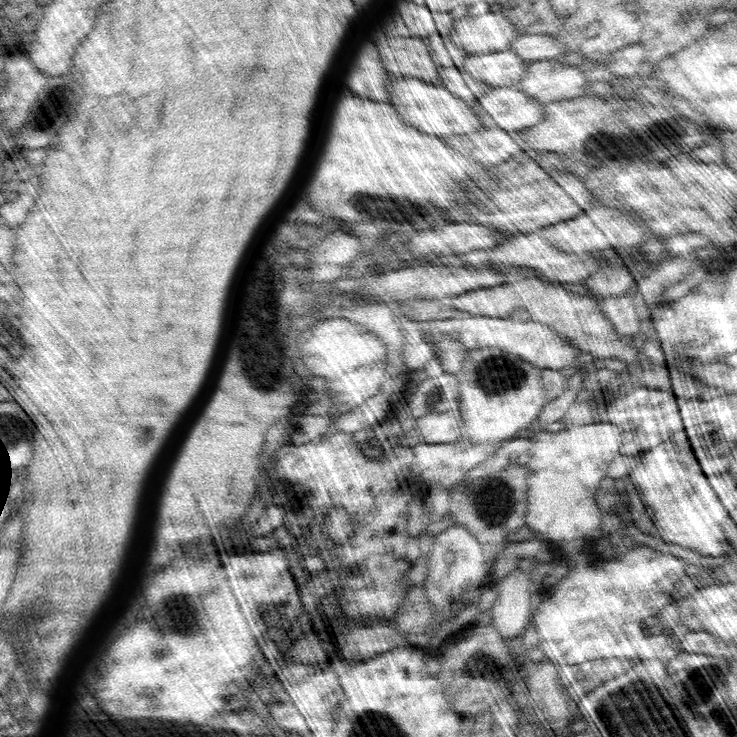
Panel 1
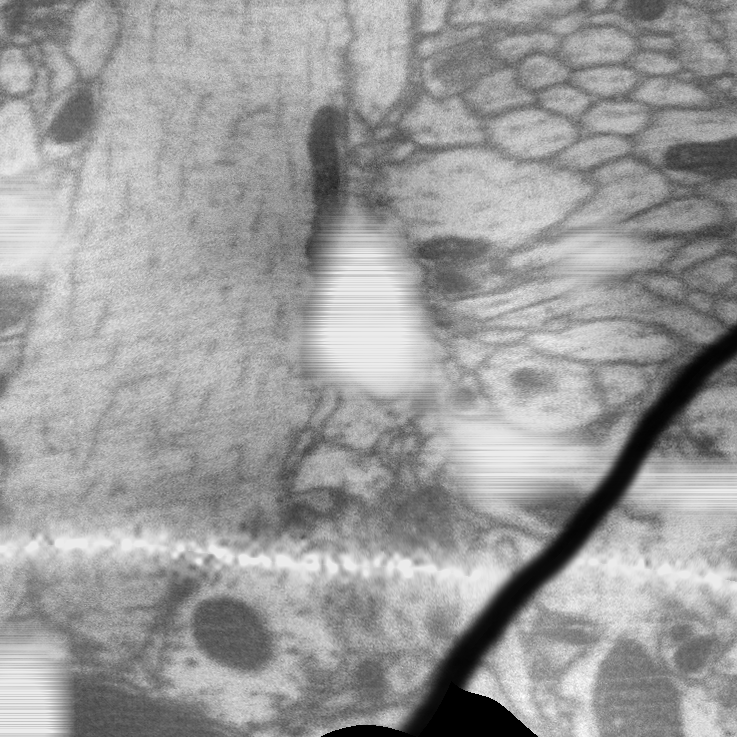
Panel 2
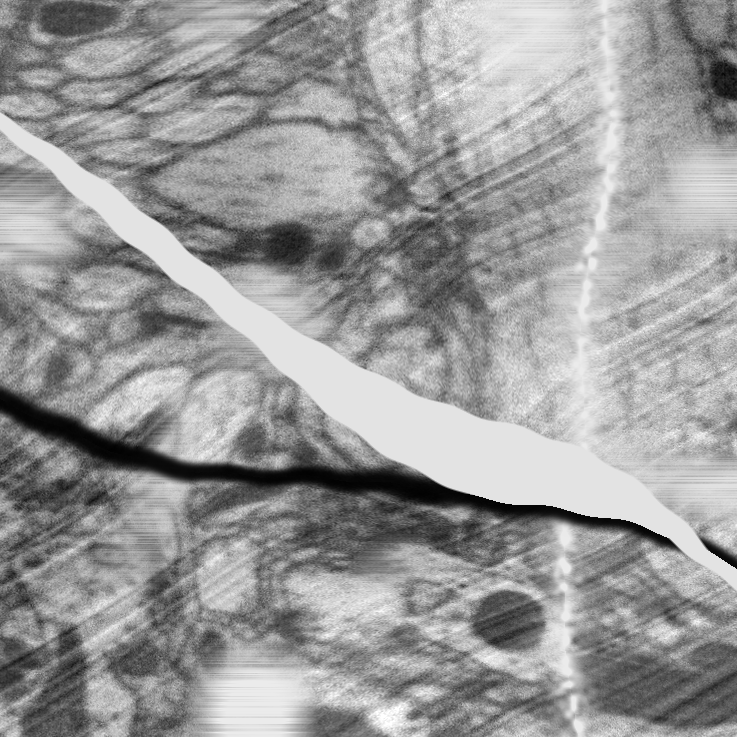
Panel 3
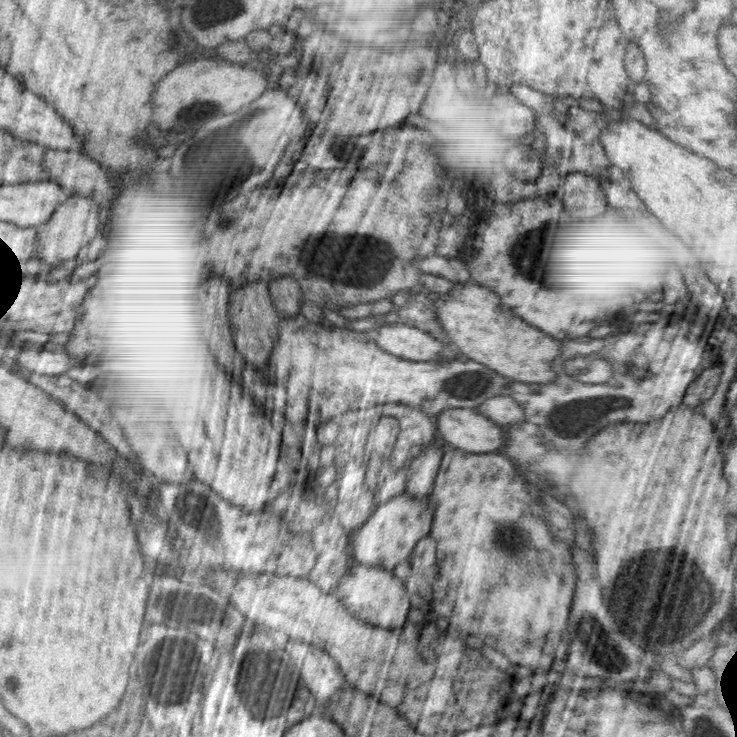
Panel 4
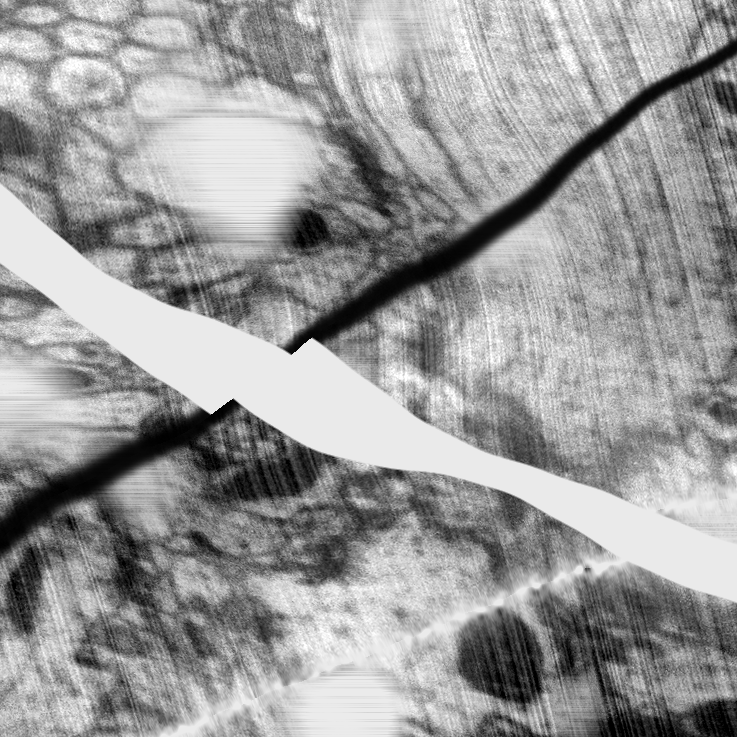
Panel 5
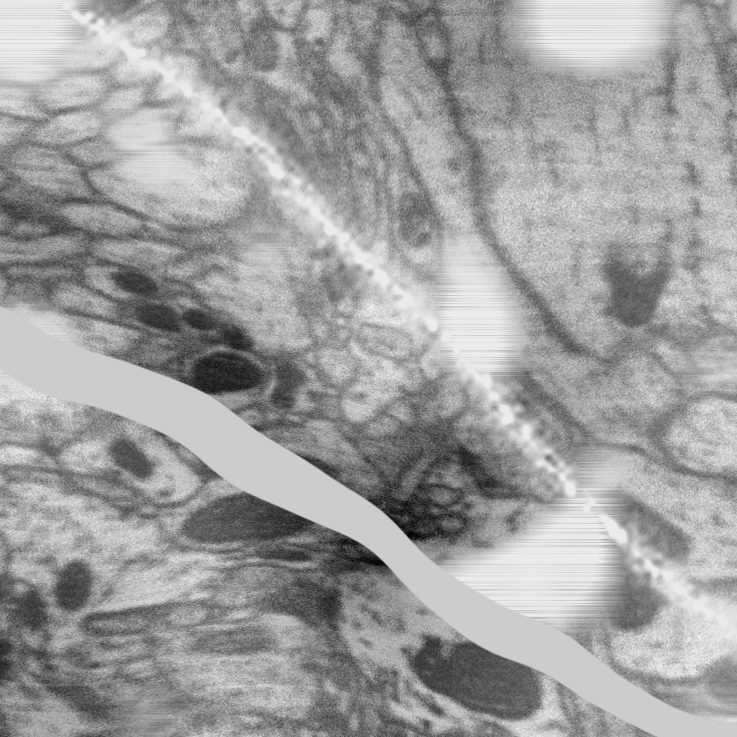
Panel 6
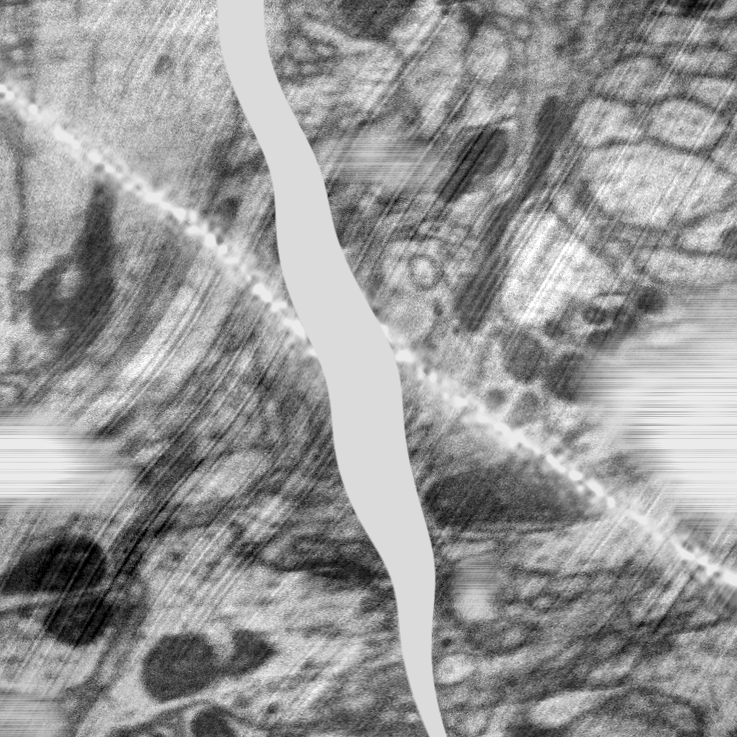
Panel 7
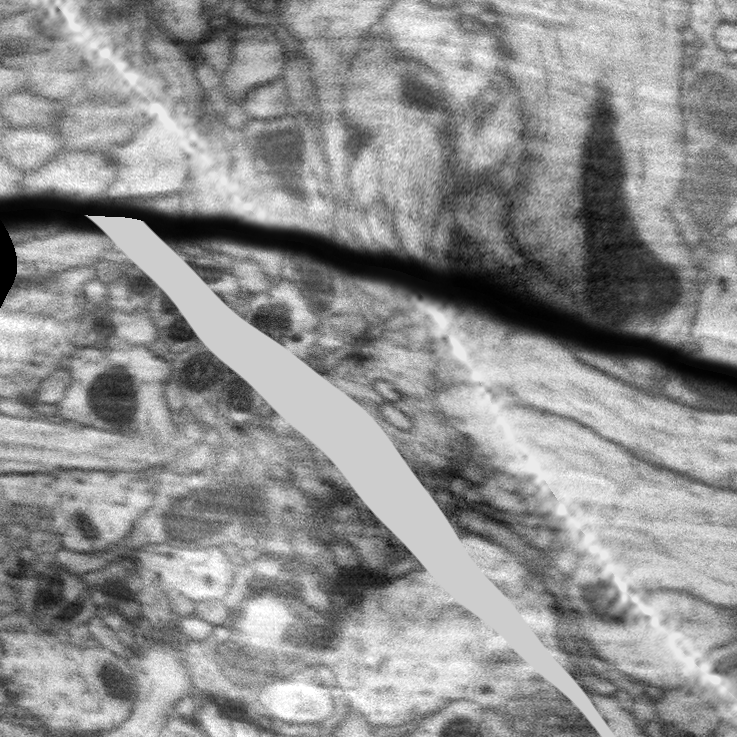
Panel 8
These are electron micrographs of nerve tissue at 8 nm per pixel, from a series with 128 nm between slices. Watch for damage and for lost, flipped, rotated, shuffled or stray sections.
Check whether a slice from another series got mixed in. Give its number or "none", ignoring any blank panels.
4

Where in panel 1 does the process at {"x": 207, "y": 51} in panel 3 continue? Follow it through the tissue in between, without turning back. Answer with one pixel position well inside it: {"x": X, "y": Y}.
{"x": 441, "y": 51}

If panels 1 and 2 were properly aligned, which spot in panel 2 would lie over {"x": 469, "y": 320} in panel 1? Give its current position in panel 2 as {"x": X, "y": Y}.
{"x": 492, "y": 340}

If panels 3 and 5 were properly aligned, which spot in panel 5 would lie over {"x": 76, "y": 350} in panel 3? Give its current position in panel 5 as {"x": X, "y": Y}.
{"x": 73, "y": 368}

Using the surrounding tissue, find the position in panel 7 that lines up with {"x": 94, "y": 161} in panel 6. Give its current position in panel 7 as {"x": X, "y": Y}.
{"x": 704, "y": 163}

